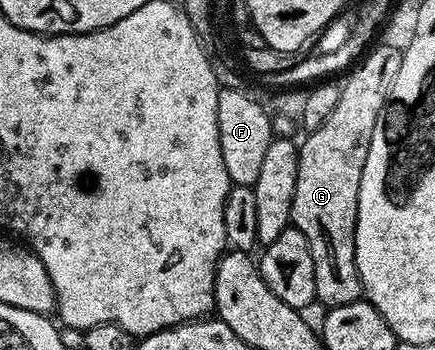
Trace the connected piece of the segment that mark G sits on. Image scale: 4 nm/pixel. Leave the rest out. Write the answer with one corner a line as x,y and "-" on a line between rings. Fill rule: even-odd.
377,45
361,64
358,62
345,75
350,74
341,83
339,102
331,109
327,121
319,129
308,132
306,139
299,143
299,177
295,181
295,201
291,201
291,223
309,242
311,261
315,265
316,302
322,303
325,309
347,305
363,295
355,257
359,181
363,177
371,133
375,133
375,121
379,121
395,73
399,73
402,54
399,48

